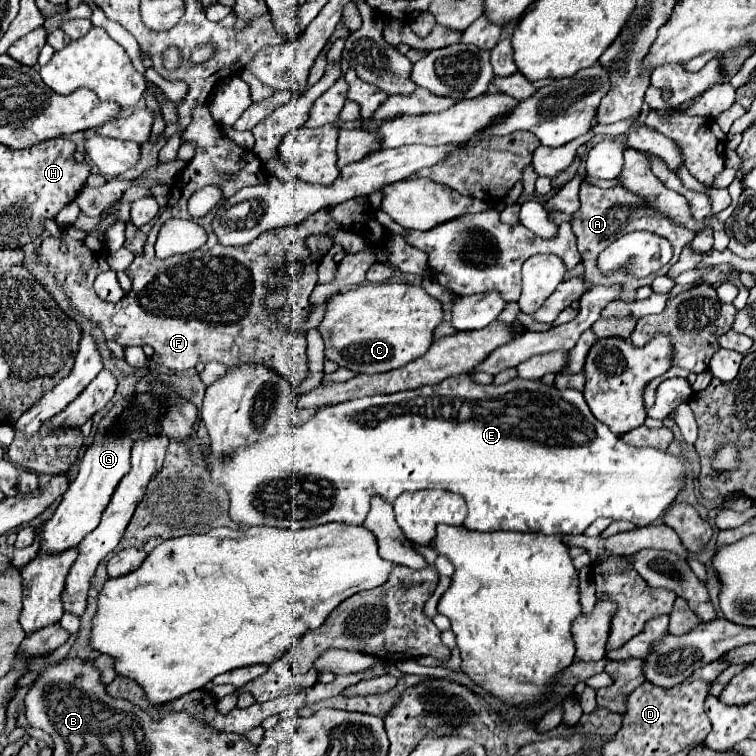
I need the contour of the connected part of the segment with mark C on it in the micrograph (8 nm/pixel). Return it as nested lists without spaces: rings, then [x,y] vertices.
[[[369,283],[357,285],[347,293],[335,295],[327,303],[325,319],[319,329],[325,339],[325,355],[327,359],[347,367],[355,373],[383,373],[395,367],[403,367],[413,359],[421,357],[435,341],[435,327],[443,321],[443,305],[433,299],[421,285],[411,283]]]

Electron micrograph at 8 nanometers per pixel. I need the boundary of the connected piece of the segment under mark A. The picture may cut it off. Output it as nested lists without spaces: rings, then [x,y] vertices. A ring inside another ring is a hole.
[[[583,181],[583,183],[581,183],[581,189],[579,189],[579,203],[581,203],[579,209],[571,215],[571,227],[573,227],[573,233],[575,233],[575,237],[577,237],[577,249],[579,249],[579,253],[581,253],[581,263],[585,265],[587,287],[591,289],[591,287],[595,287],[595,285],[615,285],[615,283],[617,283],[617,285],[623,285],[623,287],[627,287],[627,295],[623,293],[623,297],[621,297],[623,301],[633,301],[633,299],[635,299],[635,289],[639,289],[639,287],[642,286],[650,286],[652,284],[651,281],[653,281],[657,275],[665,275],[665,273],[677,263],[683,245],[695,237],[695,233],[693,233],[691,229],[687,229],[687,227],[683,227],[683,225],[671,221],[671,219],[669,219],[667,215],[663,215],[661,211],[657,211],[657,209],[653,209],[653,207],[647,207],[645,201],[643,201],[643,197],[635,195],[633,191],[625,189],[623,185],[615,185],[615,187],[609,187],[609,189],[601,189],[601,187],[597,187],[597,185],[591,185],[591,183]],[[637,229],[653,231],[653,233],[657,233],[657,235],[667,237],[667,239],[671,241],[671,245],[673,245],[673,259],[671,259],[663,269],[659,269],[657,273],[653,273],[653,275],[649,275],[649,277],[645,278],[638,279],[637,277],[633,277],[633,275],[625,273],[623,267],[617,269],[617,271],[613,271],[613,273],[609,273],[609,275],[603,275],[601,269],[599,269],[599,265],[597,265],[599,253],[601,253],[611,241],[619,239],[621,235],[625,235],[625,233],[629,233],[629,231],[637,231]]]

